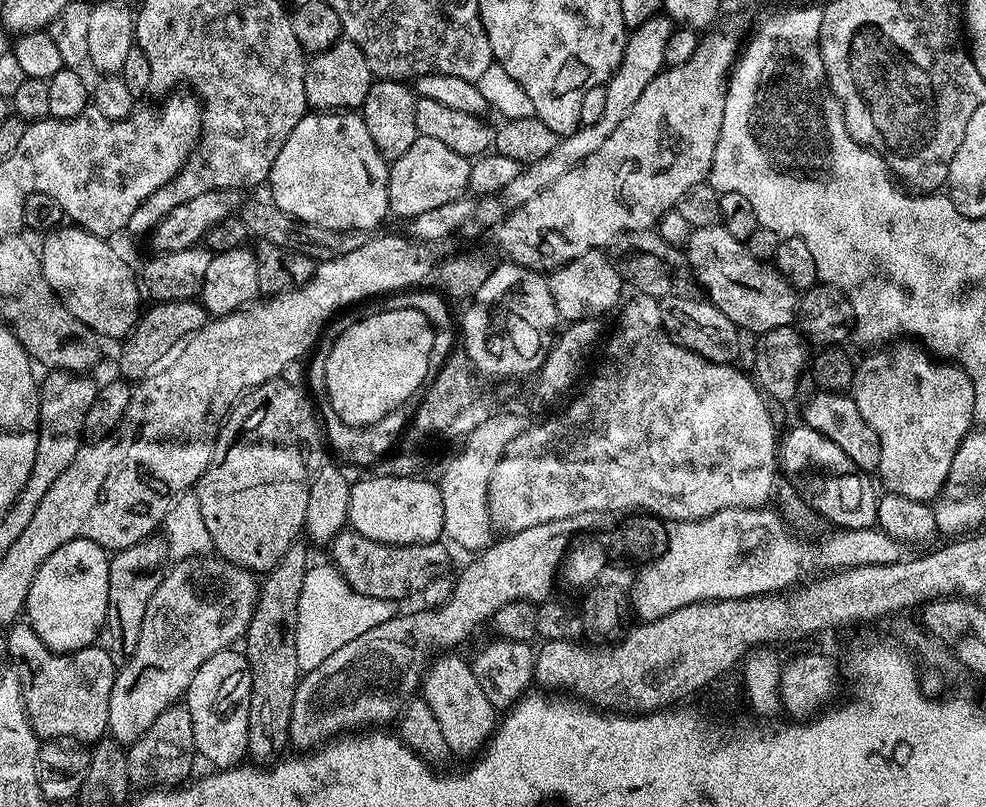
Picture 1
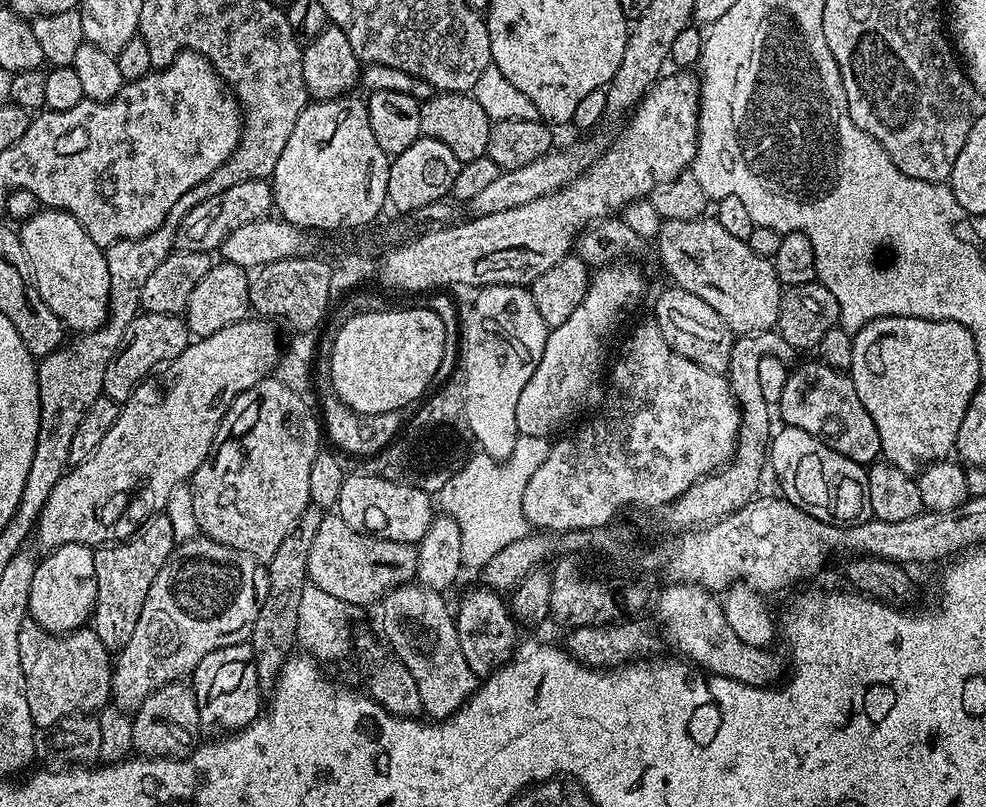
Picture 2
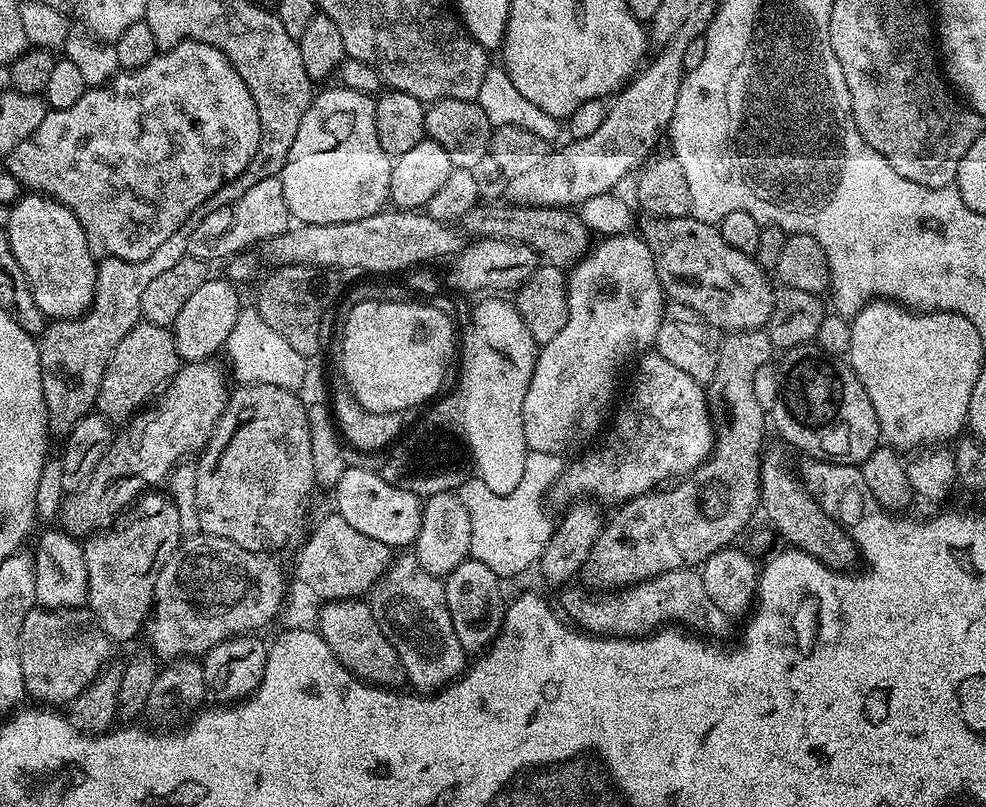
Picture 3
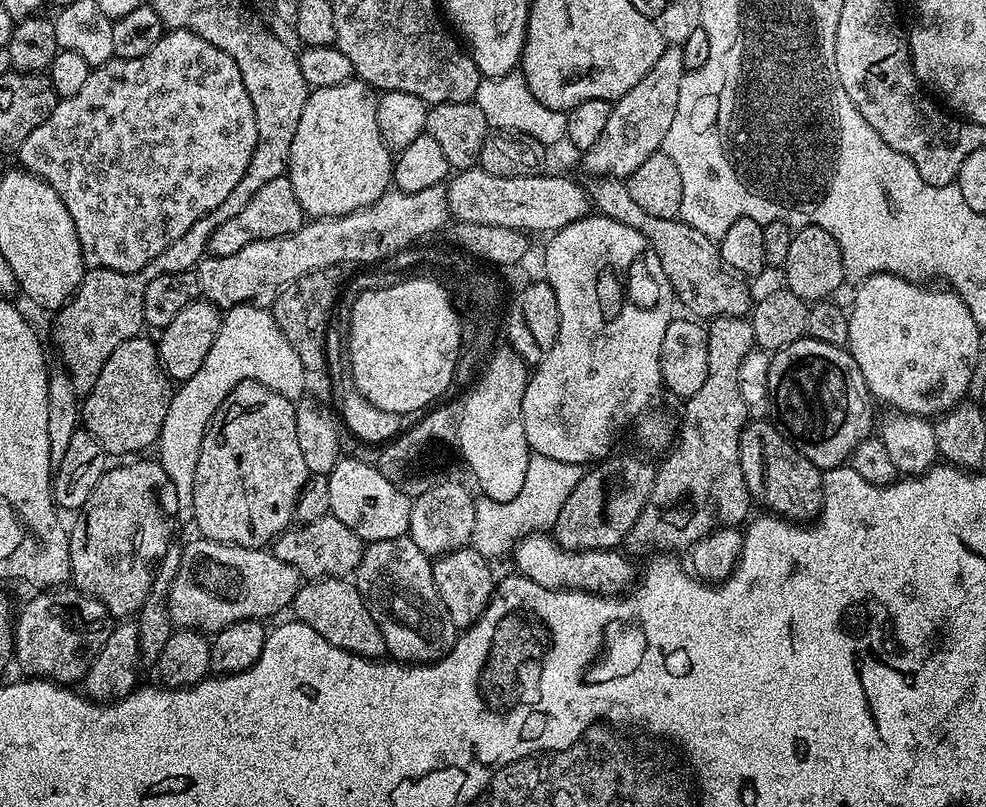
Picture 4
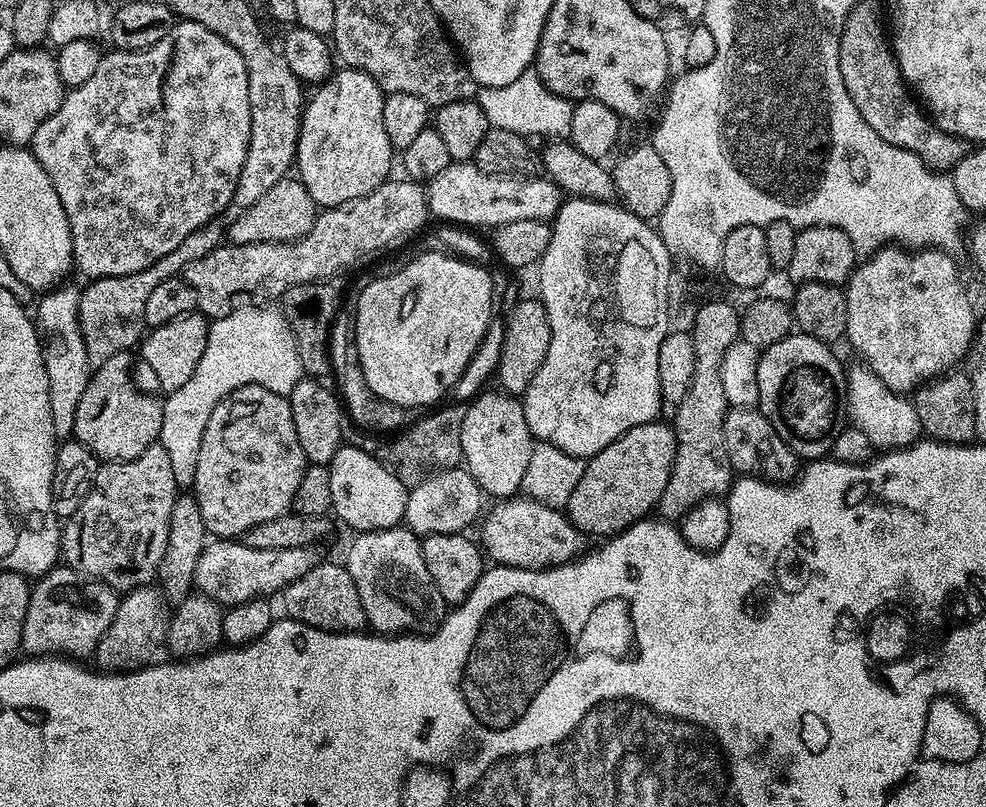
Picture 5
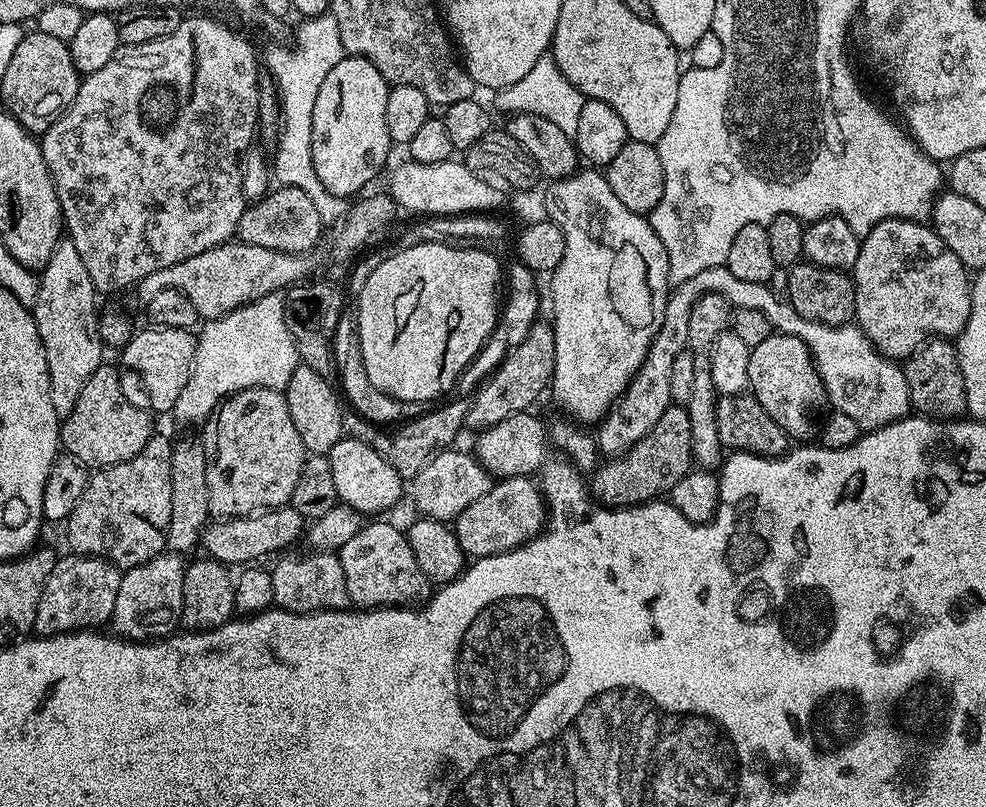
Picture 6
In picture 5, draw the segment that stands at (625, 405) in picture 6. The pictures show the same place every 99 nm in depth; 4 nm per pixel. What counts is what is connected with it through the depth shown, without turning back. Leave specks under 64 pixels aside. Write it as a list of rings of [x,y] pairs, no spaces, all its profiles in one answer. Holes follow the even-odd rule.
[[[867,366],[859,367],[849,367],[846,372],[848,377],[848,419],[851,427],[862,430],[862,434],[866,434],[866,438],[870,438],[873,449],[876,450],[907,448],[909,444],[914,444],[921,439],[922,429],[915,403],[907,395],[890,390],[890,386],[886,386],[886,382],[882,382],[882,378],[878,378],[878,374],[871,372]]]

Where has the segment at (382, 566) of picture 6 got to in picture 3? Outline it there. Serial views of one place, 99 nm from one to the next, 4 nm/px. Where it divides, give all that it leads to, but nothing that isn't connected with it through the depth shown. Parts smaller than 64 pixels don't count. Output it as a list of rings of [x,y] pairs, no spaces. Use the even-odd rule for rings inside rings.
[[[400,554],[374,582],[366,599],[382,634],[397,651],[405,679],[413,689],[431,694],[459,679],[468,656],[454,631],[454,624],[450,622],[441,577],[427,572],[414,554]]]

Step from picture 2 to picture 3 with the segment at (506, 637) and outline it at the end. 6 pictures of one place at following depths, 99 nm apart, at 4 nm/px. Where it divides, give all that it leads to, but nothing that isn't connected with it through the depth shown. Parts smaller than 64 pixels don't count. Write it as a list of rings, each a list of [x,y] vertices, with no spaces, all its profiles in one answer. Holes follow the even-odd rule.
[[[467,559],[454,566],[449,576],[443,577],[446,590],[446,606],[450,610],[450,622],[454,624],[454,631],[461,646],[468,654],[479,654],[492,643],[504,627],[504,609],[506,599],[500,593],[501,577],[485,563],[474,559]]]

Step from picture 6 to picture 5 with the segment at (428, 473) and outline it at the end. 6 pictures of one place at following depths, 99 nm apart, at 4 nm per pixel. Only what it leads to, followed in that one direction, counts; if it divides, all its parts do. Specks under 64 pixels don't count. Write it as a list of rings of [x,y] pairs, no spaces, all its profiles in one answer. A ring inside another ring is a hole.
[[[466,467],[443,468],[410,489],[403,523],[421,538],[434,534],[463,533],[472,523],[475,525],[481,519],[480,498],[481,488]]]

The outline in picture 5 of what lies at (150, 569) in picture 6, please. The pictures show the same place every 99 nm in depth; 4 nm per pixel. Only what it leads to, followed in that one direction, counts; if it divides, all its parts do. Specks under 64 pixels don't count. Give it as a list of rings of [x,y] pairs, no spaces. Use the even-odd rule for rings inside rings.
[[[145,586],[123,593],[110,630],[98,642],[94,660],[104,670],[131,670],[153,663],[159,657],[156,655],[165,651],[169,619],[170,605],[159,587]]]

